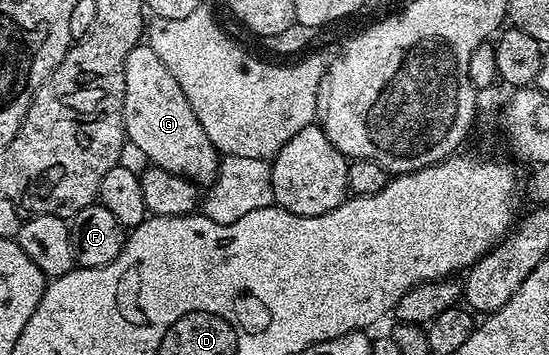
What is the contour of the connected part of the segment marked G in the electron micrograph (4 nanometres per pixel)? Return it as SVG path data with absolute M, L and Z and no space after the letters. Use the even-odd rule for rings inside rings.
M140 44L128 52L128 60L124 64L124 108L122 109L122 129L125 137L147 158L151 167L167 170L170 174L179 174L181 178L189 178L199 187L209 187L218 175L220 155L212 140L208 140L208 132L200 128L200 120L196 120L196 112L188 104L188 96L184 96L180 84L176 84L176 76L168 72L164 60L152 52L149 44Z

